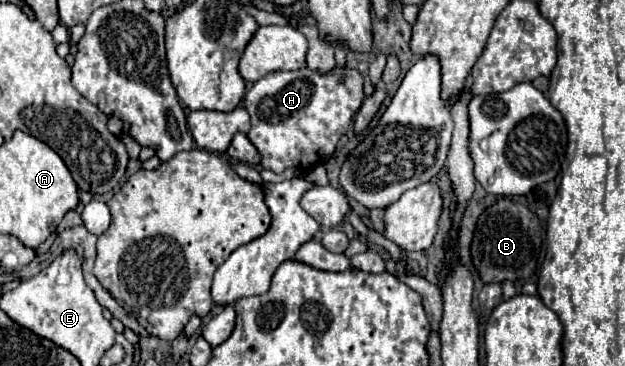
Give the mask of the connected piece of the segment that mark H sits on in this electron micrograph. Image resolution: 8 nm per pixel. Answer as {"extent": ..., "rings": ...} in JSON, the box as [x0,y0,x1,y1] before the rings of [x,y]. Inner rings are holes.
{"extent":[243,66,365,174],"rings":[[[335,66],[327,74],[301,68],[295,72],[271,72],[263,76],[251,86],[243,100],[243,106],[251,116],[251,130],[247,132],[247,136],[261,154],[261,166],[273,170],[275,174],[281,174],[285,168],[309,170],[319,162],[325,164],[333,156],[339,138],[351,126],[363,100],[365,100],[363,74],[349,66]]]}

